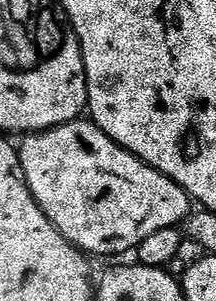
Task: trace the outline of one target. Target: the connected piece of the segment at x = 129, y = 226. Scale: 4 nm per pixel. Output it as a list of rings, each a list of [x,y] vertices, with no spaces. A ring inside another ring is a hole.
[[[79,117],[50,131],[27,134],[23,139],[26,140],[22,147],[20,143],[17,148],[18,160],[22,162],[32,197],[54,228],[87,256],[133,252],[159,229],[181,228],[192,214],[192,200],[185,189],[176,185],[176,181],[164,177],[164,173],[149,167],[143,159],[125,151],[89,118]]]

